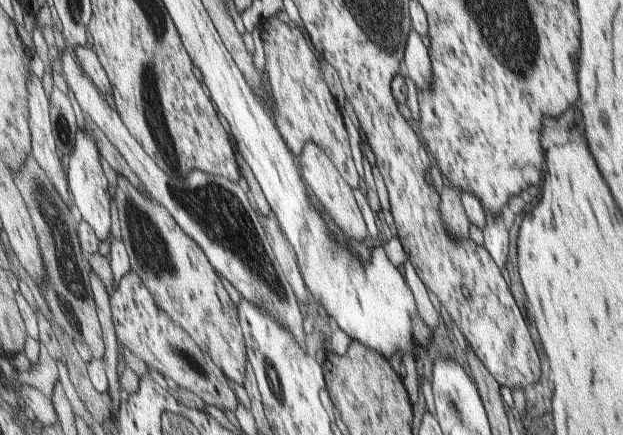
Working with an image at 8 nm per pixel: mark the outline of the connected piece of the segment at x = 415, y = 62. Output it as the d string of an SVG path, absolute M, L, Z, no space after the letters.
M409 31L408 44L404 53L404 65L410 79L417 90L423 92L431 87L433 81L433 66L430 49L427 49L423 37L417 31Z

